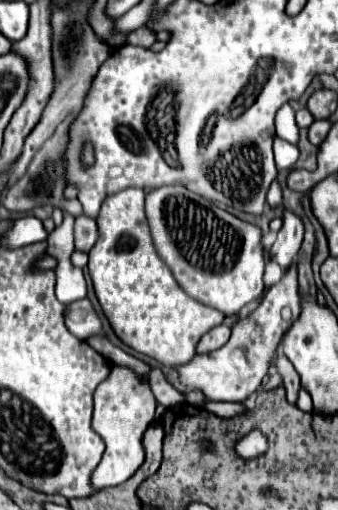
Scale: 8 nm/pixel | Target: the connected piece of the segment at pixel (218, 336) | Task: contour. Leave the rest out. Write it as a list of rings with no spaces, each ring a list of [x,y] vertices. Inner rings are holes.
[[[222,323],[222,325],[210,329],[206,335],[202,335],[196,351],[198,353],[210,353],[214,349],[220,349],[228,339],[230,339],[230,327],[226,323]]]

